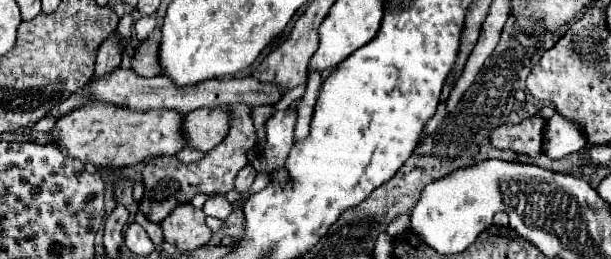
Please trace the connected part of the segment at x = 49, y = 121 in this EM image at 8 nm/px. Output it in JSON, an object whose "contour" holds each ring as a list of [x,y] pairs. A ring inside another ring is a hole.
{"contour":[[[48,115],[41,120],[39,120],[32,128],[23,129],[24,130],[30,130],[34,133],[37,132],[49,132],[55,125],[57,121],[56,117],[53,117],[52,115]]]}

